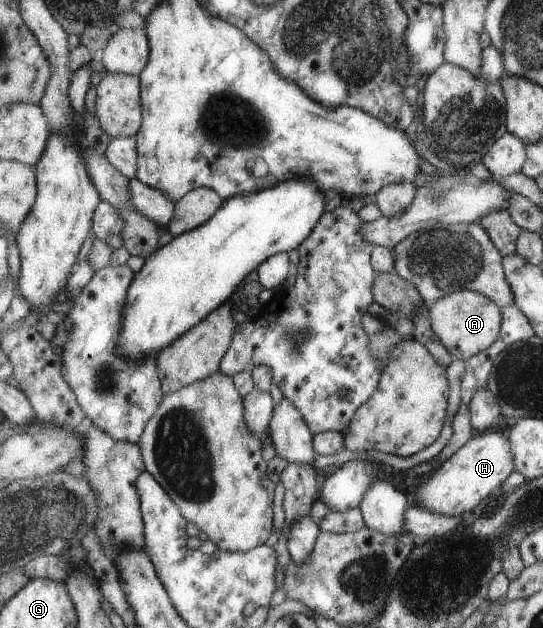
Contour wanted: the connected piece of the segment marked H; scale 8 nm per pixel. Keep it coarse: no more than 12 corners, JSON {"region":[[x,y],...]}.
{"region":[[506,430],[471,437],[409,493],[441,516],[475,510],[513,471]]}

